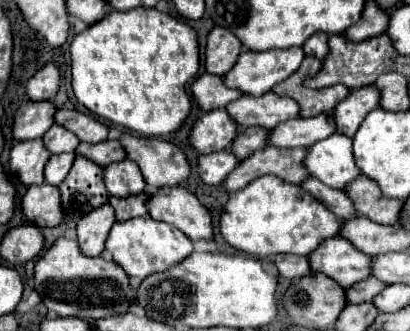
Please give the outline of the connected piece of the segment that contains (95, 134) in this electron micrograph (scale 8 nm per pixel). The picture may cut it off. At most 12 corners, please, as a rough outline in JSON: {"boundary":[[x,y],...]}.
{"boundary":[[58,109],[56,123],[86,143],[108,139],[108,127],[80,111]]}

